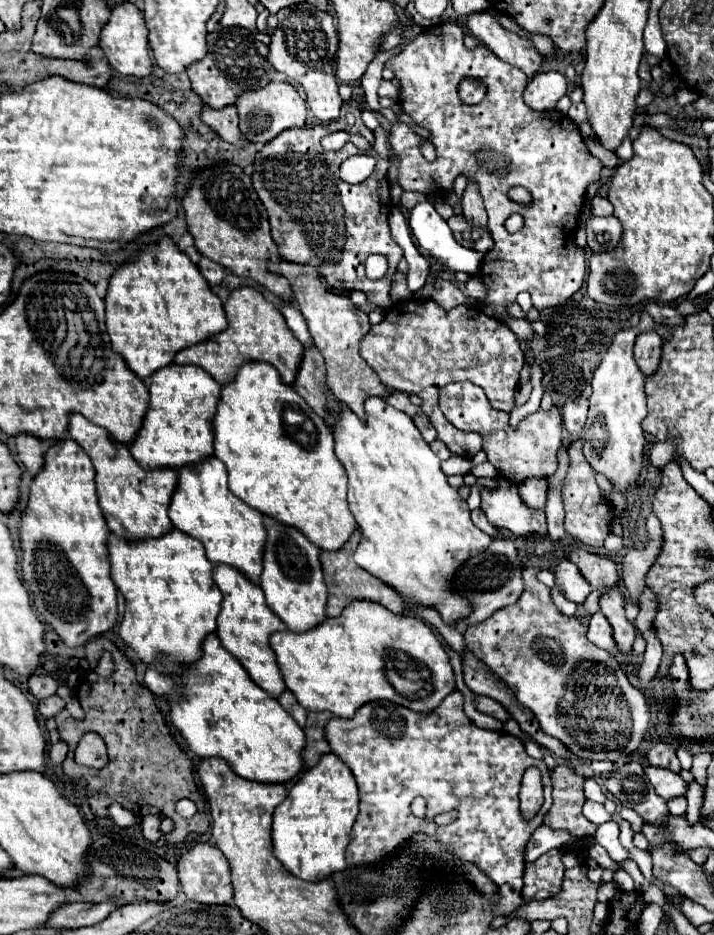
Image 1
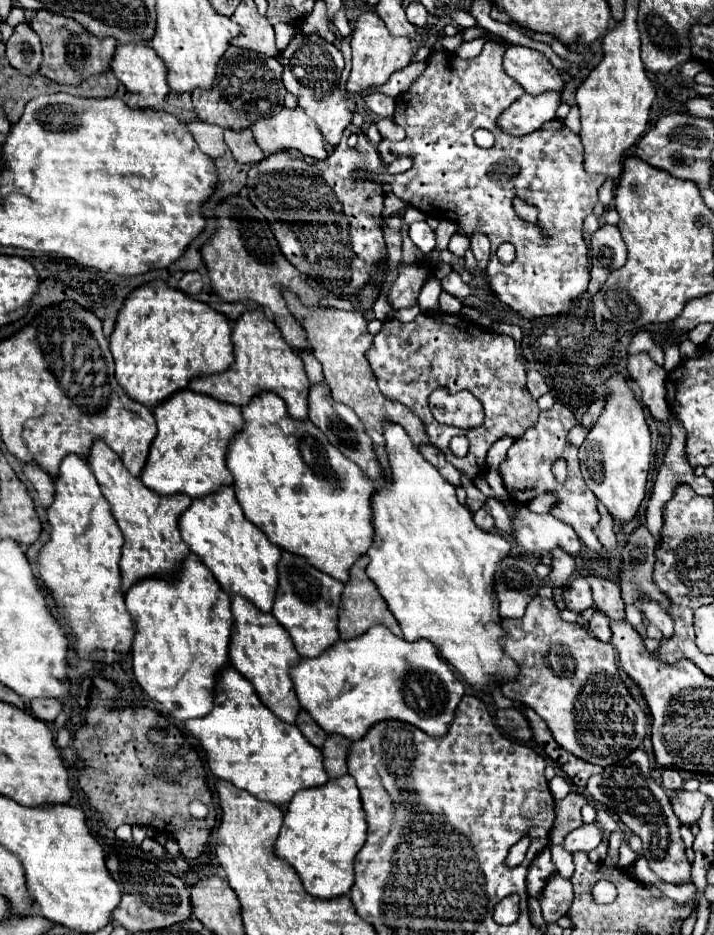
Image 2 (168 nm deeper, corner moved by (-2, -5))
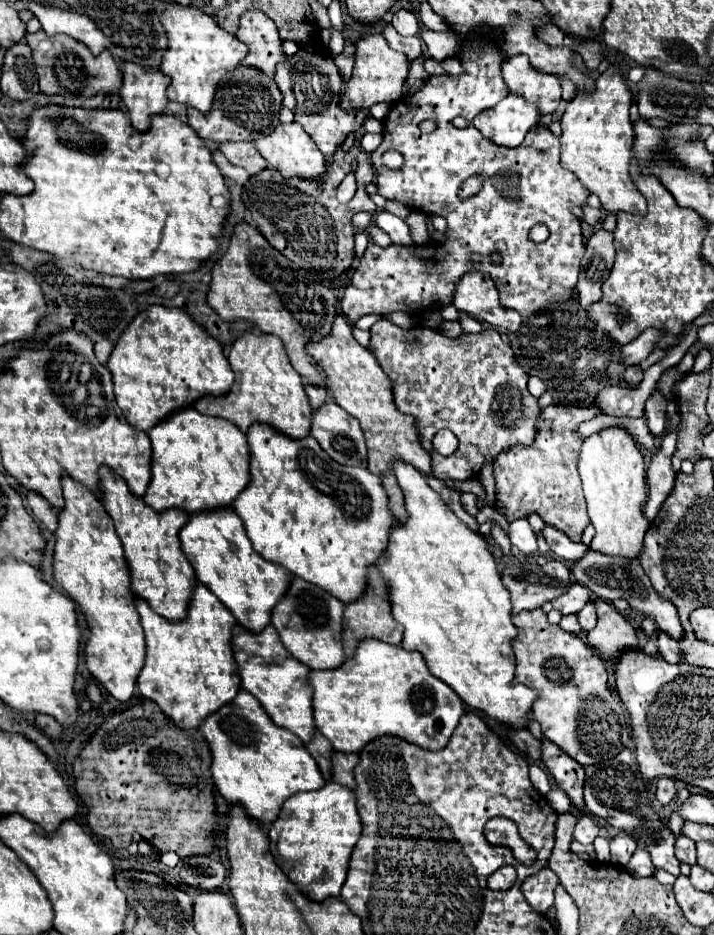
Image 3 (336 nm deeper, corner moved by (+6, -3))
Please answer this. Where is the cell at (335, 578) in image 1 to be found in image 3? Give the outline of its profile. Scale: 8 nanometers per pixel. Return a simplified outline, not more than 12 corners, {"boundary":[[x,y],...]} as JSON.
{"boundary":[[367,567],[363,595],[345,605],[343,649],[375,637],[399,645],[387,587]]}

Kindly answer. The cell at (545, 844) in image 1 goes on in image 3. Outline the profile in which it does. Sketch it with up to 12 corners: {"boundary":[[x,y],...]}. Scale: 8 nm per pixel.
{"boundary":[[583,815],[573,839],[589,845],[599,835],[597,823]]}

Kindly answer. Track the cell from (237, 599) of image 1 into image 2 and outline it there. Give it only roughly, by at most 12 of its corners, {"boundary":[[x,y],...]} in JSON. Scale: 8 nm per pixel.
{"boundary":[[243,597],[231,665],[277,717],[295,725],[301,705],[289,669],[301,661],[271,613]]}

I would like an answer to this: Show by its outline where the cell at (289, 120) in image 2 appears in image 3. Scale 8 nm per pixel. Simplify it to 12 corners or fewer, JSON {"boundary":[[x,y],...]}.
{"boundary":[[297,121],[255,139],[285,177],[319,177],[325,155]]}

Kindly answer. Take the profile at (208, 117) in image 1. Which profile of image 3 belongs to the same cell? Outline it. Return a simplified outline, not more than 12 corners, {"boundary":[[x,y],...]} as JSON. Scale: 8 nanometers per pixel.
{"boundary":[[223,141],[219,145],[229,163],[257,175],[267,161],[253,141]]}

